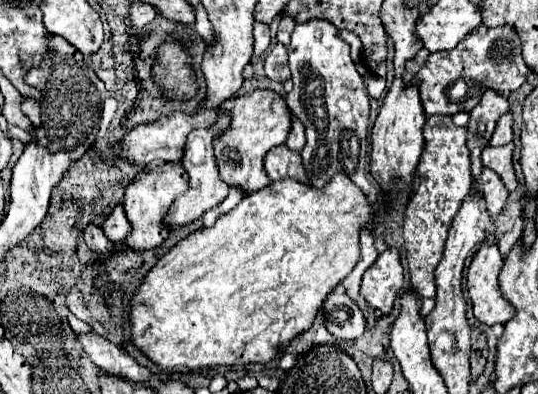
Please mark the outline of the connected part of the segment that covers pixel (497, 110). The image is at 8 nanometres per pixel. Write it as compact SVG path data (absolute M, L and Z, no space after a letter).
M486 91L480 103L470 111L468 149L470 149L474 179L482 173L480 153L484 147L488 147L488 141L496 129L496 123L506 111L508 111L508 101L496 91Z

